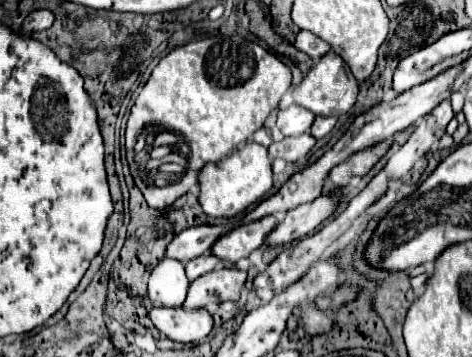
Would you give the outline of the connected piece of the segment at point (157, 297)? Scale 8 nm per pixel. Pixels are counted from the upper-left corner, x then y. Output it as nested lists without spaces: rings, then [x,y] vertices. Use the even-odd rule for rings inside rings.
[[[160,260],[154,270],[150,272],[148,278],[148,298],[154,306],[168,306],[168,308],[176,308],[182,304],[182,300],[186,298],[190,282],[186,280],[186,272],[184,272],[184,264],[178,260]]]

